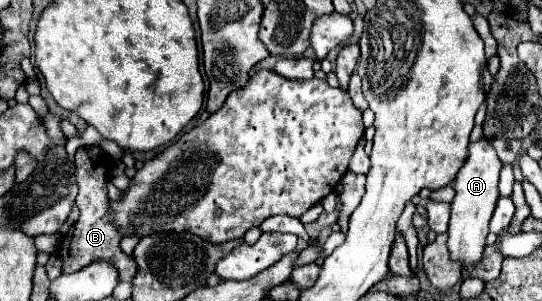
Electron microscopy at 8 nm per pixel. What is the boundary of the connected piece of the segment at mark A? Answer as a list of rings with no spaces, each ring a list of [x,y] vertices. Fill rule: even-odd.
[[[482,138],[480,142],[470,144],[468,158],[462,164],[460,172],[454,180],[456,196],[452,200],[452,214],[450,214],[450,228],[448,228],[448,250],[450,258],[460,262],[462,268],[478,266],[484,258],[486,236],[488,236],[488,222],[496,208],[498,200],[498,174],[500,174],[500,160],[496,150],[490,146],[490,140]]]

